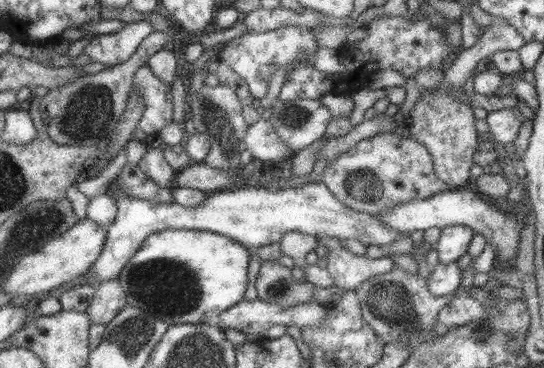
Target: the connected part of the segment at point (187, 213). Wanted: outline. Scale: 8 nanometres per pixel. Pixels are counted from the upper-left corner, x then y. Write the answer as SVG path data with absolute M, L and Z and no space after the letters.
M115 179L108 183L106 194L115 200L117 214L112 225L106 228L106 235L100 255L84 274L86 282L93 283L93 285L104 280L116 278L126 265L126 262L134 255L134 252L138 251L144 239L154 232L167 229L214 232L215 234L226 236L246 249L279 243L283 236L287 234L295 236L298 233L314 236L318 239L321 237L335 237L336 239L343 240L354 239L361 242L364 247L385 247L403 236L403 234L393 232L393 230L387 228L374 215L347 208L326 189L324 184L321 184L320 180L304 184L303 186L296 186L296 188L279 190L279 192L272 192L267 190L267 188L260 188L259 186L250 187L247 185L225 191L215 191L196 208L185 208L176 203L156 204L151 201L128 197L117 188Z

